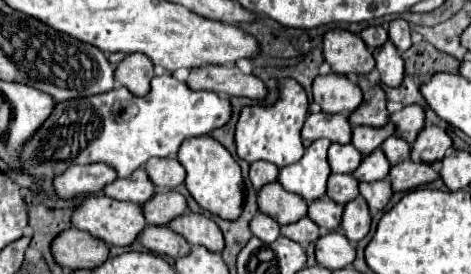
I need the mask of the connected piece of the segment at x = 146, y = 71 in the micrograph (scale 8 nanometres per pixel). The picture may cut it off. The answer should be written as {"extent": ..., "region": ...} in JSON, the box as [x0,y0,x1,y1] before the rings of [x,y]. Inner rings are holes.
{"extent":[116,53,154,95],"region":[[[142,53],[126,55],[116,69],[116,81],[134,95],[146,95],[150,91],[152,77],[154,77],[154,65]]]}

